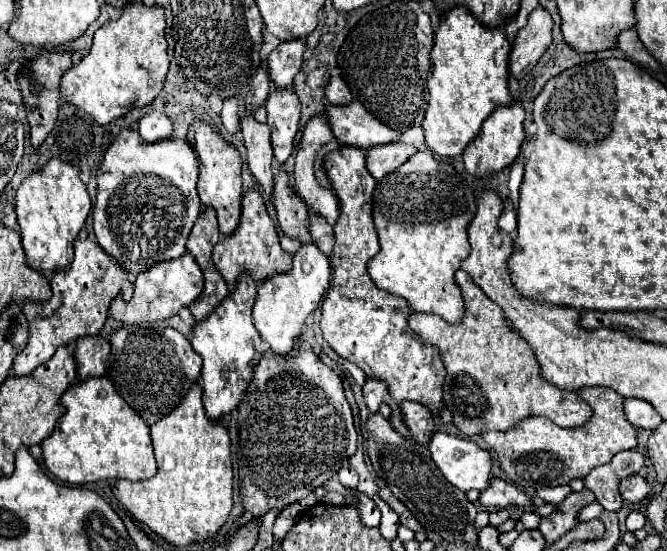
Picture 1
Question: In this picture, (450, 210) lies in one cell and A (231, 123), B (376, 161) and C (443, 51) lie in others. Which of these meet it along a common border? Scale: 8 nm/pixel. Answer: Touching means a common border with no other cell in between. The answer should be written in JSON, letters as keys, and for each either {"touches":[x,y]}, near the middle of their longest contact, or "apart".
{"A":"apart","B":{"touches":[396,167]},"C":{"touches":[432,153]}}

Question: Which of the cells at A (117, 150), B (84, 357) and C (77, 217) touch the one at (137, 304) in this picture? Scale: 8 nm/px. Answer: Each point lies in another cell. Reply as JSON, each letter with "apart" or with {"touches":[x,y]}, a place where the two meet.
{"A":{"touches":[159,262]},"B":"apart","C":"apart"}

